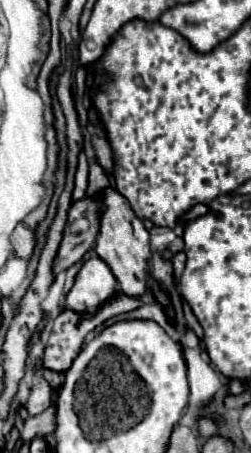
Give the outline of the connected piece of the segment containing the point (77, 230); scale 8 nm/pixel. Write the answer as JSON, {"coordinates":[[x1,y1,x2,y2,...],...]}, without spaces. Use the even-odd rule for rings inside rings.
{"coordinates":[[83,197,71,205,67,213,67,225,63,229,63,239,53,261,55,275,79,263,83,255,93,247,95,235,99,233,99,215,99,197]]}

